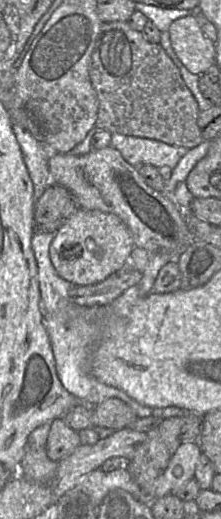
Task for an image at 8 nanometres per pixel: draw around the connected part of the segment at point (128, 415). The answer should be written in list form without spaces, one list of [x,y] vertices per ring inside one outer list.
[[[108,398],[92,406],[94,427],[107,427],[121,430],[129,426],[138,416],[136,412],[119,398]]]

